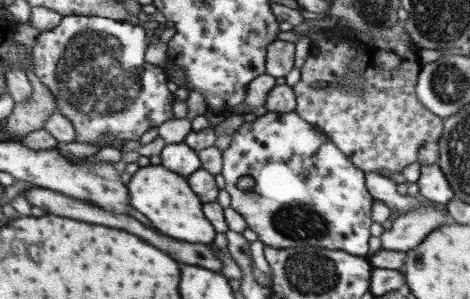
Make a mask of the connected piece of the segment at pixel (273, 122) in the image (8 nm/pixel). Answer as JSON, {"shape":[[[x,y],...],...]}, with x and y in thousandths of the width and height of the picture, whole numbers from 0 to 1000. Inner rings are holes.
{"shape":[[[572,371],[534,408],[517,411],[494,452],[489,492],[472,508],[468,582],[479,595],[479,635],[491,659],[489,692],[523,736],[528,759],[549,783],[549,803],[560,816],[587,833],[683,826],[781,860],[796,662],[781,635],[779,582],[717,495],[698,448],[645,401],[628,371],[606,381]],[[519,589],[545,609],[536,642],[504,629],[506,602]]]}

